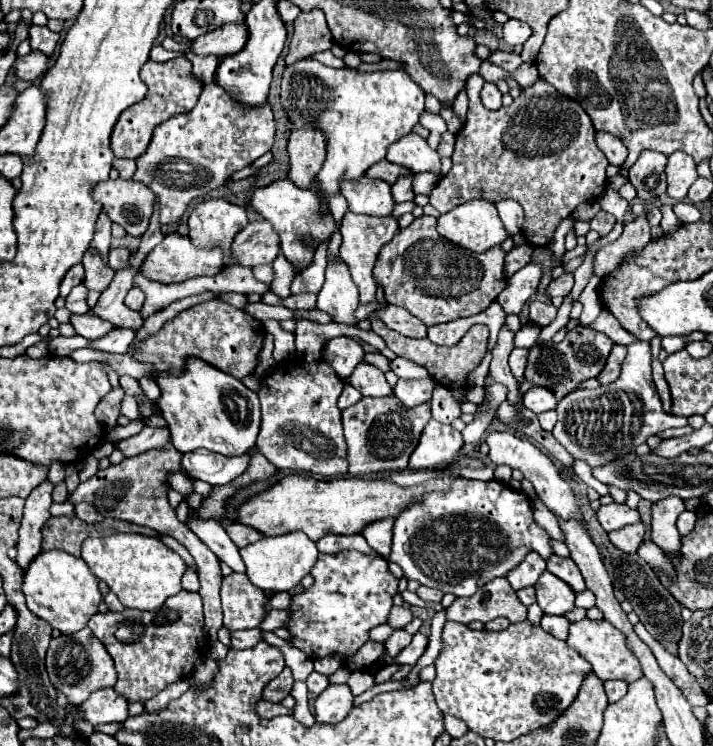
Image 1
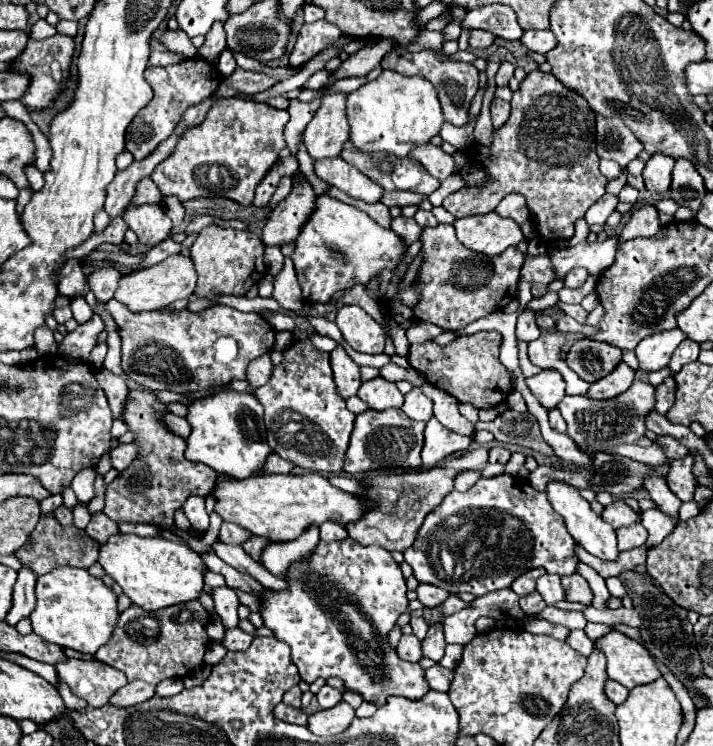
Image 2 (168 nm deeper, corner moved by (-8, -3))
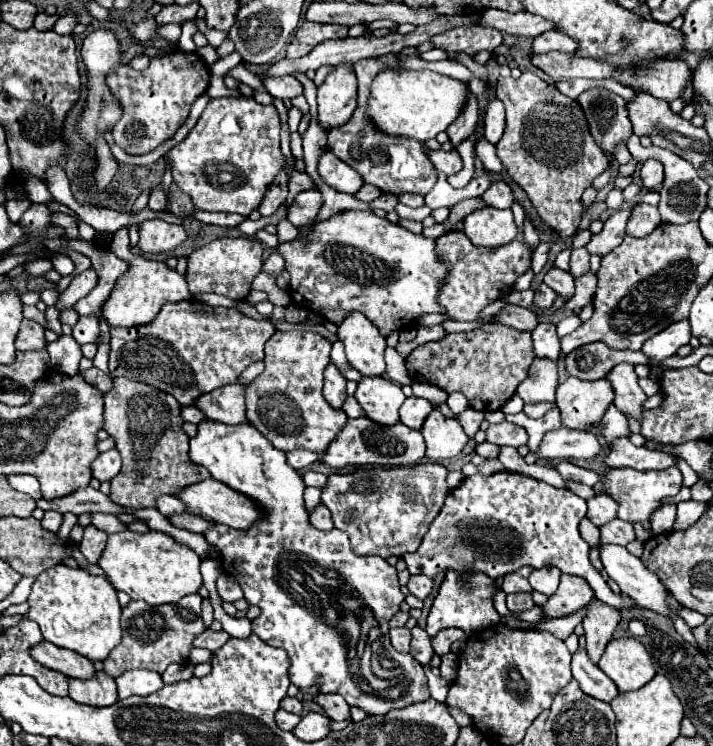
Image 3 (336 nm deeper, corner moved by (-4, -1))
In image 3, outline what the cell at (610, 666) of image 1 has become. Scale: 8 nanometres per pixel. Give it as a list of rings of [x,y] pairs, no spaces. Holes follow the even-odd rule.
[[[613,639],[599,661],[599,669],[619,691],[637,691],[655,677],[651,657],[637,639]]]

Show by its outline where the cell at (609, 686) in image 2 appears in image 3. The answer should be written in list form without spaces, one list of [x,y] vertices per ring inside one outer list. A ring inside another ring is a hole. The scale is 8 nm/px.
[[[579,649],[573,655],[573,677],[579,681],[581,691],[593,699],[611,703],[619,695],[615,683],[597,665],[591,663],[585,649]]]

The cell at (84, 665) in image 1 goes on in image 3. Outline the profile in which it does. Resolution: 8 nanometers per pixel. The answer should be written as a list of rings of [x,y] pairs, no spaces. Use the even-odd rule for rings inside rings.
[[[99,671],[93,679],[87,681],[71,679],[69,697],[81,705],[91,705],[91,707],[109,707],[119,701],[115,679],[103,671]]]

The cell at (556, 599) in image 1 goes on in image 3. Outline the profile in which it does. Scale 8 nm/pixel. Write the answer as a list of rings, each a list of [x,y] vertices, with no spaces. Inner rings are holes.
[[[541,567],[541,569],[533,569],[529,575],[529,583],[535,591],[543,593],[543,595],[551,595],[555,593],[557,585],[559,585],[559,575],[561,571],[557,567]]]

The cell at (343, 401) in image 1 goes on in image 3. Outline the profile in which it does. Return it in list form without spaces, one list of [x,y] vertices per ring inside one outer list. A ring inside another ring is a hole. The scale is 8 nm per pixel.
[[[347,397],[347,399],[345,399],[343,411],[345,411],[345,415],[347,415],[349,419],[355,419],[355,417],[365,417],[365,413],[363,413],[363,409],[361,409],[361,405],[357,403],[357,399],[355,399],[355,397]]]

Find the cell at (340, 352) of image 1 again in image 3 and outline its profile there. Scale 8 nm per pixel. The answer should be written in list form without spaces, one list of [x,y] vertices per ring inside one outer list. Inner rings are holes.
[[[331,363],[327,369],[325,369],[325,385],[323,385],[323,397],[327,399],[327,403],[333,407],[333,409],[341,409],[343,401],[347,399],[347,393],[345,393],[345,377],[339,373],[339,369],[335,369],[335,365]]]

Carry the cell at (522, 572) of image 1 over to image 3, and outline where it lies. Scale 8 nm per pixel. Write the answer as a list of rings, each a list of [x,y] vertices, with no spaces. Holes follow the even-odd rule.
[[[521,567],[521,569],[513,571],[513,573],[507,573],[507,575],[503,577],[501,589],[503,589],[505,593],[529,593],[529,591],[531,591],[531,585],[529,585],[527,577],[529,577],[531,571],[533,571],[531,567]]]

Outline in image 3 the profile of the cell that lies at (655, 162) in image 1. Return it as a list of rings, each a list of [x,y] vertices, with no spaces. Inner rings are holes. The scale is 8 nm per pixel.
[[[647,159],[641,167],[641,181],[647,189],[657,189],[663,183],[663,165],[655,159]]]

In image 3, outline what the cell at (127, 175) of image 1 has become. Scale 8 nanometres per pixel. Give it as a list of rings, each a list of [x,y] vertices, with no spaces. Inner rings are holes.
[[[155,187],[149,197],[149,207],[153,211],[165,211],[167,209],[167,193],[163,187]]]

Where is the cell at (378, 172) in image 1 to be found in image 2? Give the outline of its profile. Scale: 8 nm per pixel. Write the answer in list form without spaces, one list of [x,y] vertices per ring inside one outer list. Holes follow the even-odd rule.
[[[347,149],[341,155],[371,181],[385,187],[385,191],[415,191],[429,195],[439,187],[439,181],[427,175],[427,171],[409,157],[395,159],[393,155],[355,155]]]

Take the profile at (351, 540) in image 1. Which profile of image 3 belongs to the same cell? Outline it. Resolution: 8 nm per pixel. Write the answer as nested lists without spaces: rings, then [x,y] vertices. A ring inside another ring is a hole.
[[[319,503],[319,505],[309,513],[309,521],[311,521],[311,525],[317,527],[317,529],[323,529],[323,531],[333,529],[333,525],[331,525],[331,513],[329,513],[329,509],[327,509],[323,503]]]

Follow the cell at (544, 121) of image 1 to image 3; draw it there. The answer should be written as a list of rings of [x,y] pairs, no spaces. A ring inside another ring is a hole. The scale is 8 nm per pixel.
[[[529,71],[519,79],[499,77],[495,95],[507,109],[507,127],[497,145],[499,159],[513,181],[525,189],[541,219],[563,239],[575,235],[583,215],[583,191],[591,187],[597,175],[609,169],[609,157],[591,137],[581,105]]]

